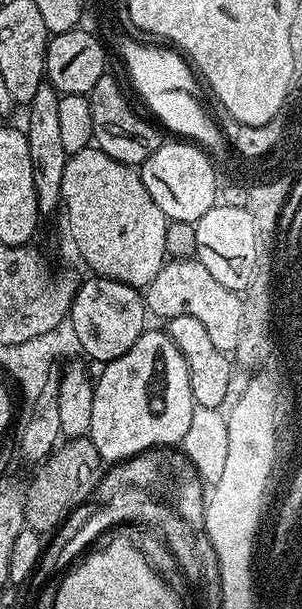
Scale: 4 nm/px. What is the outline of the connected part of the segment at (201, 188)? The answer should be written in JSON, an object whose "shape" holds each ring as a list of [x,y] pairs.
{"shape":[[[161,143],[159,150],[155,150],[151,158],[139,165],[141,181],[143,186],[147,186],[147,194],[151,194],[151,202],[155,202],[159,210],[163,210],[166,220],[196,222],[218,203],[217,172],[208,160],[210,157],[196,143],[177,143],[181,144]]]}

